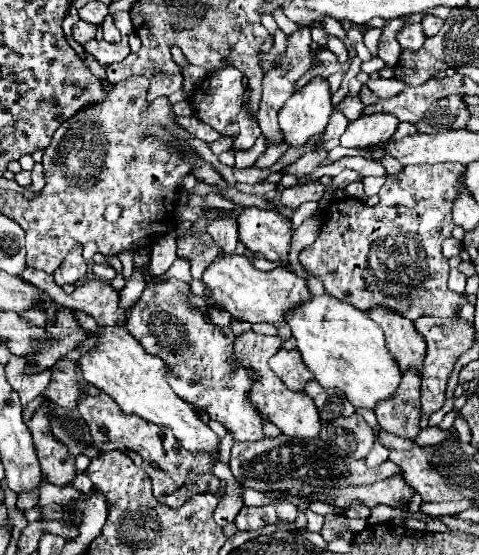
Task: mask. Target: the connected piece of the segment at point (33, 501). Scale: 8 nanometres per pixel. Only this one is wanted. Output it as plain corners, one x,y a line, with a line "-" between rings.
35,489
31,492
20,493
16,502
16,507
19,510
26,511
33,508
39,501
39,490

